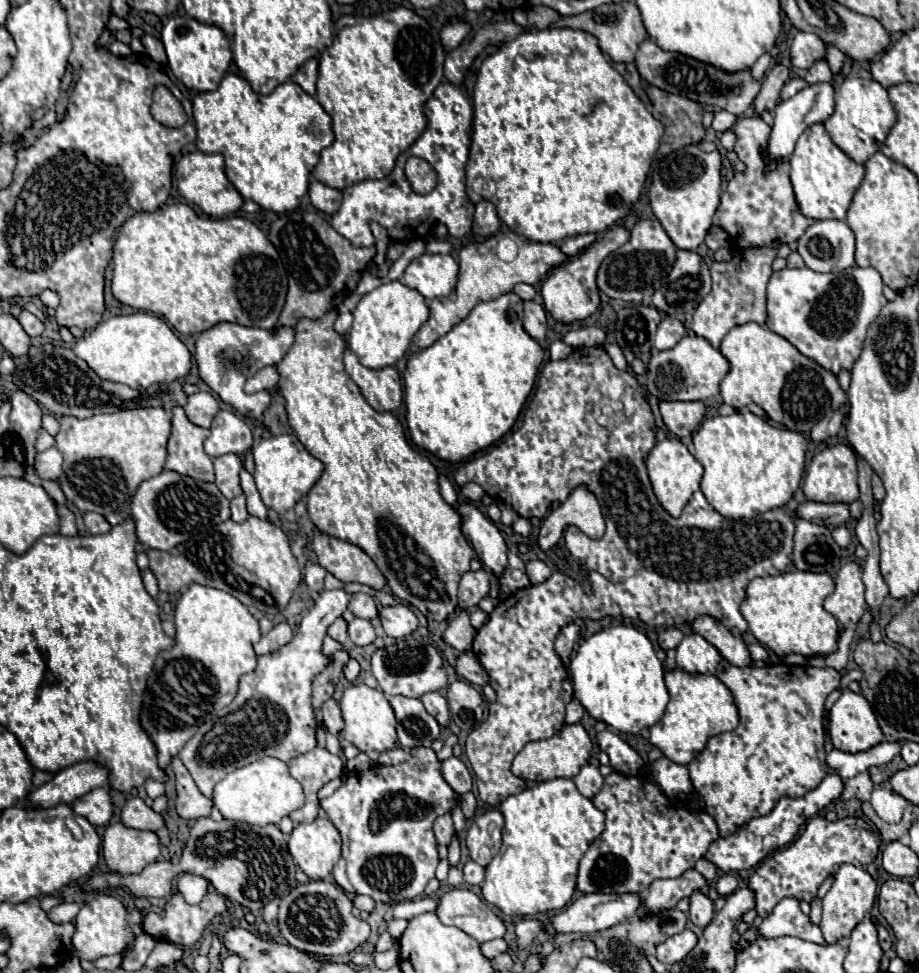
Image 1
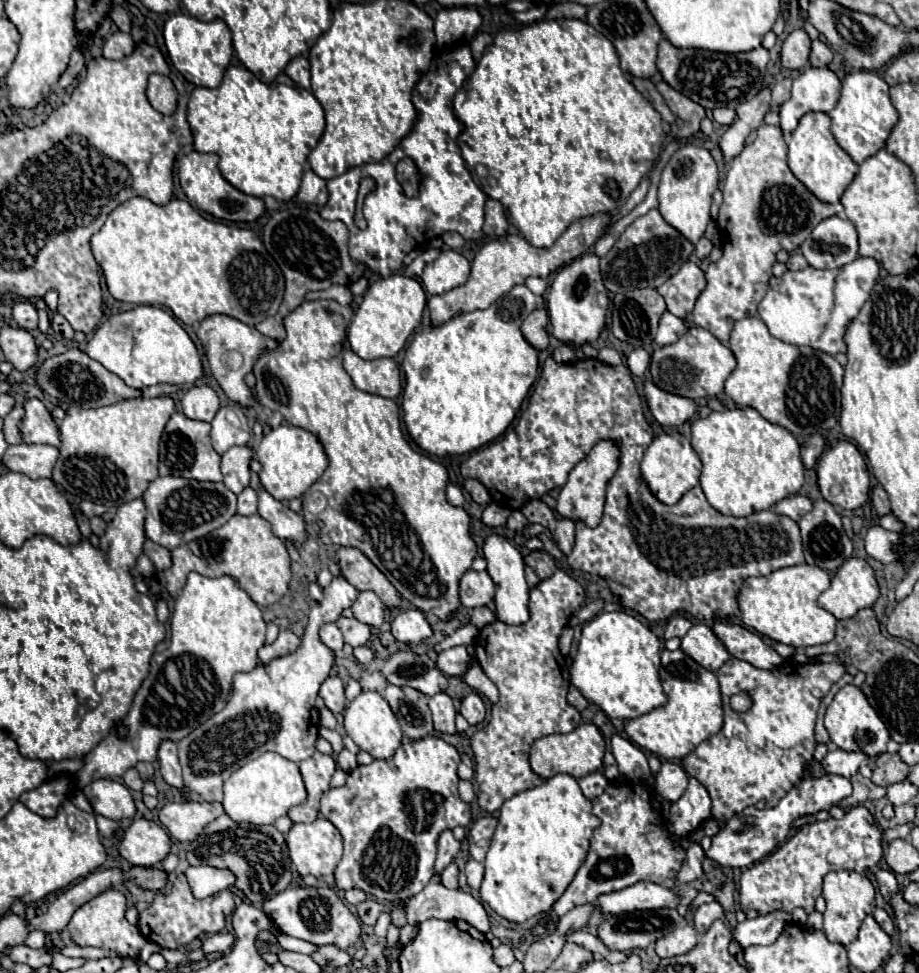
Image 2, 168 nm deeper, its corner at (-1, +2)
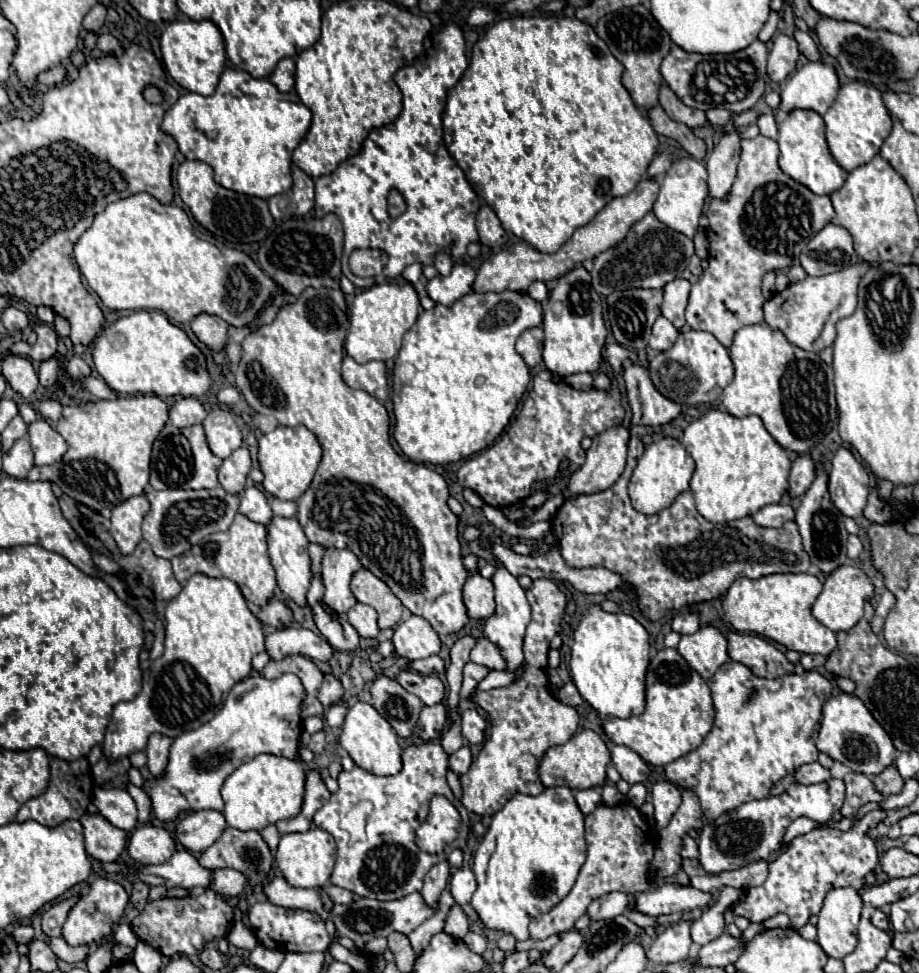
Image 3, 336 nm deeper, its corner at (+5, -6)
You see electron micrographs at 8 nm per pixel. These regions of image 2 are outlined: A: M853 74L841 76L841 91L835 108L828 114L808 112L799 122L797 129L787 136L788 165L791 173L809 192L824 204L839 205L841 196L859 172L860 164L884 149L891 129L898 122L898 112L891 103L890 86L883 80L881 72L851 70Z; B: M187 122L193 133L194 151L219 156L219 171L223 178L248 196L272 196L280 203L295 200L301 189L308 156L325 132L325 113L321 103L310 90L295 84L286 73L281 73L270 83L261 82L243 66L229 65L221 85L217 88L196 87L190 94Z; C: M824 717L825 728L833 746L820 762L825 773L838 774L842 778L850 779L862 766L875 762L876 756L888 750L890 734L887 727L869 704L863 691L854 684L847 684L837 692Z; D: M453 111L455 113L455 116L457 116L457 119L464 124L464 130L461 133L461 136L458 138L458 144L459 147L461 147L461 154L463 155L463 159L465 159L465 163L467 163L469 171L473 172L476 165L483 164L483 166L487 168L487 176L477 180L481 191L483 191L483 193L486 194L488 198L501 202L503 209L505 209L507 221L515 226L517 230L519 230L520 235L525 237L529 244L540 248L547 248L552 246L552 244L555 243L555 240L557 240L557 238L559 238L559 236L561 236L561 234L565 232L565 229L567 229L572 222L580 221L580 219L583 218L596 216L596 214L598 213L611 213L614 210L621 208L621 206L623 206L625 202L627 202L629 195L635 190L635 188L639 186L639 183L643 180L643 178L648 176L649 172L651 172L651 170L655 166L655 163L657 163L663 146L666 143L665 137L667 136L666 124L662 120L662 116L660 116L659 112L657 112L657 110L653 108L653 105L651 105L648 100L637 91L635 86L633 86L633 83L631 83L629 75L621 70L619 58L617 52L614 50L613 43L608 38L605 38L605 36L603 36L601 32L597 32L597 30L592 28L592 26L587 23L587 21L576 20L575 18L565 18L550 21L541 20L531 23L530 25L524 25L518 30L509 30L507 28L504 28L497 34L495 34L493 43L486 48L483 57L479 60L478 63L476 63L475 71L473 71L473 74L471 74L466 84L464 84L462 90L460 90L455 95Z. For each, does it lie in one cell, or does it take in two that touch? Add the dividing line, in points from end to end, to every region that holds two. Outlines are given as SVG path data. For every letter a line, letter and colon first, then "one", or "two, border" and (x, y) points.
A: two, border (828, 114), (829, 128), (834, 140), (859, 165)
B: one
C: two, border (833, 746), (835, 745), (849, 751), (860, 751), (875, 757)
D: one

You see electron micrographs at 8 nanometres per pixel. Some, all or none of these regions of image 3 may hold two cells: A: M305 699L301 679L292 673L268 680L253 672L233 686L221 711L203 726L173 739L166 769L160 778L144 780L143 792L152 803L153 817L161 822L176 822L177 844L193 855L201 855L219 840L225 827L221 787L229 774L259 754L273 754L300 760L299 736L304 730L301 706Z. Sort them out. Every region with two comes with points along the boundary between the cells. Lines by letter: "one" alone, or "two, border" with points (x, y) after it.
A: two, border (221, 812), (216, 809), (190, 810), (183, 813), (175, 821)

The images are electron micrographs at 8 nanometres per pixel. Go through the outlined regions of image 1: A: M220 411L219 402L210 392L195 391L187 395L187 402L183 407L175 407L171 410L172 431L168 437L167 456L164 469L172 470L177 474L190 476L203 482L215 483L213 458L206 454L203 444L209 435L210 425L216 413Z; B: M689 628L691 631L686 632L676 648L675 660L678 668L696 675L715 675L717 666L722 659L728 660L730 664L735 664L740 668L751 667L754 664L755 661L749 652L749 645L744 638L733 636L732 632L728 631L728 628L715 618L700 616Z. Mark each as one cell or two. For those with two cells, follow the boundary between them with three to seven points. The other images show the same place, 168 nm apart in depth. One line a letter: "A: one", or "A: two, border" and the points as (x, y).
A: two, border (183, 407), (185, 415), (193, 423), (208, 429)
B: two, border (691, 631), (697, 632), (707, 639), (723, 658)

